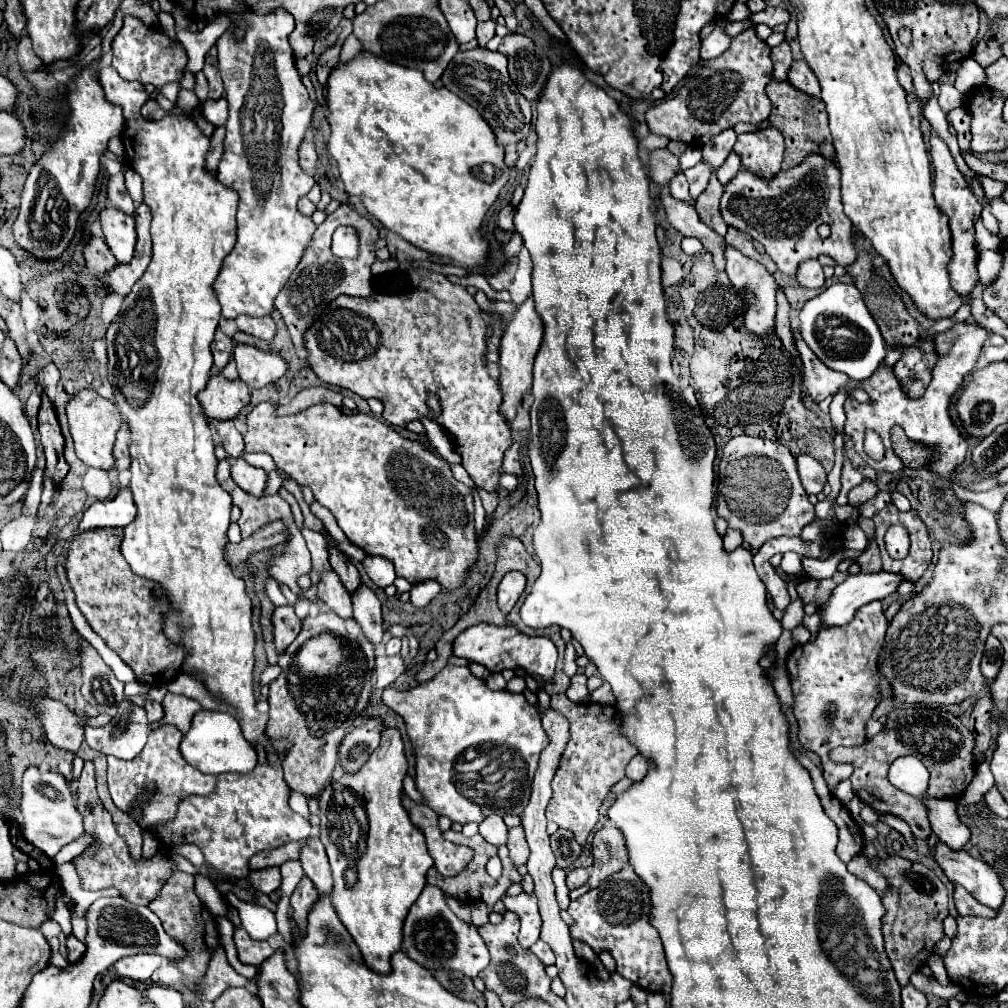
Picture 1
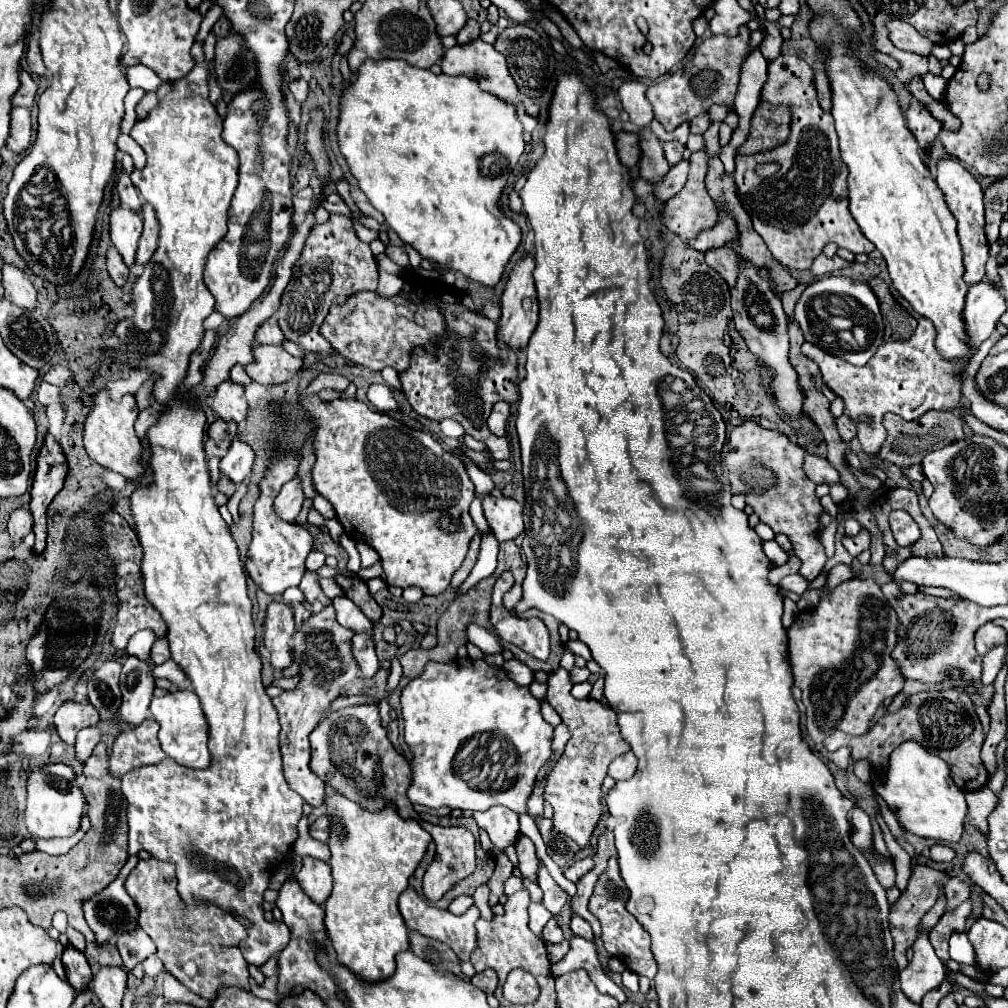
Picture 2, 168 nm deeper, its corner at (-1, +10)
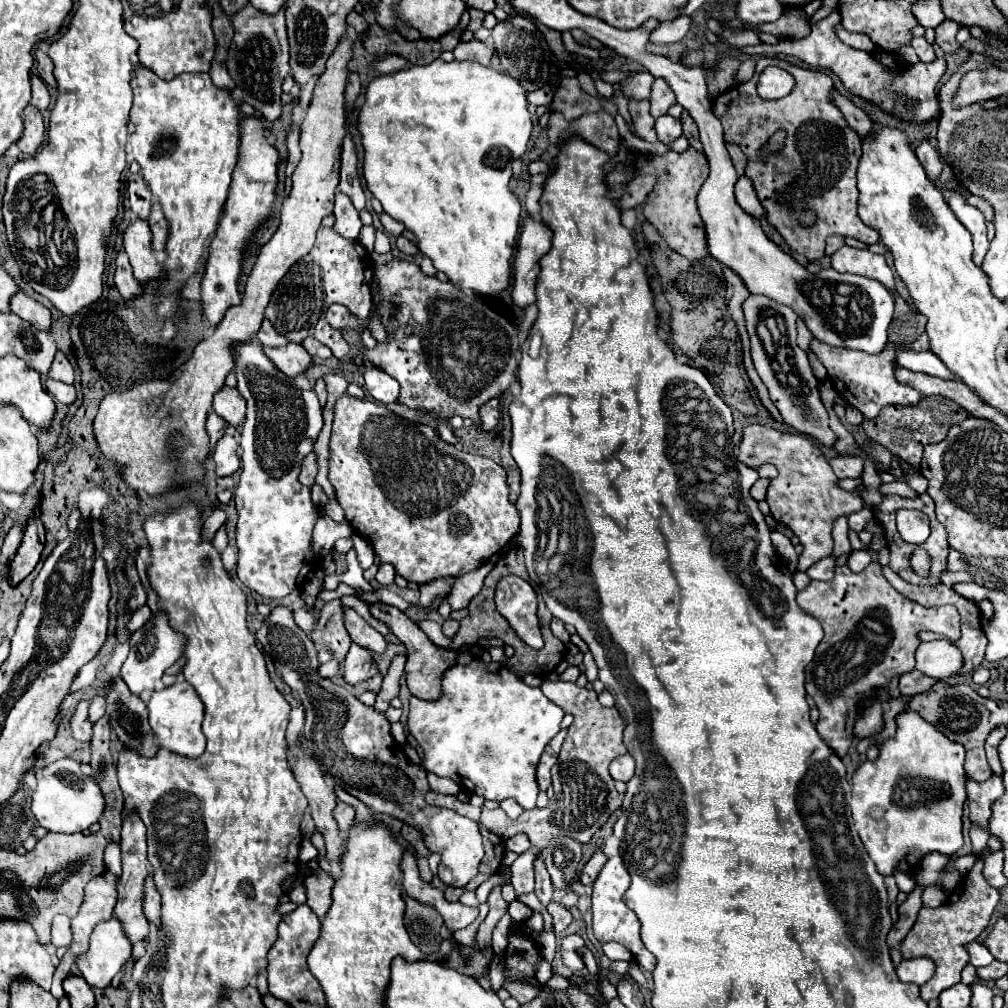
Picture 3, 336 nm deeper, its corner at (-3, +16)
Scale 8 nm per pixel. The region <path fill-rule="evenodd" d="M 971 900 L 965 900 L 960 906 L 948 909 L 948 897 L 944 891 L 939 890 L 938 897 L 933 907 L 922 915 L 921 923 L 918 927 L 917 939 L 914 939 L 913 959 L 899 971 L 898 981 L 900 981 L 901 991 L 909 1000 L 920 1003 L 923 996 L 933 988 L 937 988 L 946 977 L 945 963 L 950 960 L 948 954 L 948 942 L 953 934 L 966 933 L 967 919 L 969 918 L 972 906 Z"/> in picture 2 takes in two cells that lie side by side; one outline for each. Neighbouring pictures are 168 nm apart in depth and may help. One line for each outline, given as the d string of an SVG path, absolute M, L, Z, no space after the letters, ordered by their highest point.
M939 890L933 907L922 915L917 939L914 939L912 945L913 959L904 970L899 971L898 981L901 991L915 1003L920 1003L923 996L933 988L937 988L946 977L946 965L935 955L929 933L934 930L947 909L948 897L944 891Z
M965 900L960 906L947 910L941 916L940 922L935 925L929 933L930 942L934 948L935 955L941 959L941 963L947 963L949 958L948 942L953 934L966 933L967 919L969 918L972 906L971 900Z

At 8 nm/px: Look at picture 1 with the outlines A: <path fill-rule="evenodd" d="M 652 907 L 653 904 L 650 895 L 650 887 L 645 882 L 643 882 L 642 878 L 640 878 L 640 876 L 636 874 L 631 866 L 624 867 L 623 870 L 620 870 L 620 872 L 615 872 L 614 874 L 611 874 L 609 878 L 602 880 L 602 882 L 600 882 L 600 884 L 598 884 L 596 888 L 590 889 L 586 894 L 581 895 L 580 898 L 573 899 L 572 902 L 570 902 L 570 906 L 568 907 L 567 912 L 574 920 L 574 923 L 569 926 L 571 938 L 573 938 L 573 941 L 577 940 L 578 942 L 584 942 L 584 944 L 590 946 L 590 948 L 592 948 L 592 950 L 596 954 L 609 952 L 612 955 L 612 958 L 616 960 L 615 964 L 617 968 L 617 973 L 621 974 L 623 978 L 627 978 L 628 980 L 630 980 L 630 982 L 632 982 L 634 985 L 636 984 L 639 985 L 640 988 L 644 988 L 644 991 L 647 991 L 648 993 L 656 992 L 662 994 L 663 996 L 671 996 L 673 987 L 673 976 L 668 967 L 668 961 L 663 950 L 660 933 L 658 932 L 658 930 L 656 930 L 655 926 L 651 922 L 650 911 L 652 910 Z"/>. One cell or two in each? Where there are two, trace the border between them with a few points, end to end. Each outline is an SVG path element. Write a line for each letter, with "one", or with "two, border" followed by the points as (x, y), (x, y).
A: one

